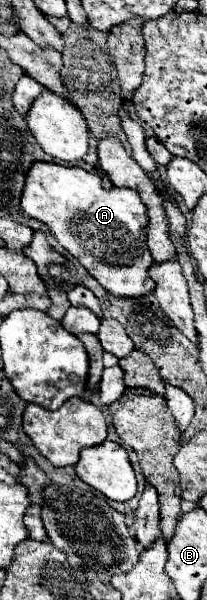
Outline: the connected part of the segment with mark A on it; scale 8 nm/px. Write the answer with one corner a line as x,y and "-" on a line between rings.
35,162
33,166
31,166
31,170
27,172
27,180
25,180
25,190
23,190
23,196
21,196
21,210
23,210
23,214
27,214
29,218
37,218
37,220
41,220
43,224
47,224
47,228
51,230
51,234
57,238
57,242
73,256
73,258
77,258
85,268
87,268
87,272
109,292
109,294
113,294
113,296
121,296
121,298
143,298
143,296
147,296
147,294
151,294
153,290
155,290
155,282
151,280
151,276
149,276
149,268
155,264
155,260
153,260
153,256
151,256
151,252
149,252
149,248
147,248
147,208
145,208
145,204
141,202
141,198
139,198
139,194
135,194
133,190
129,190
129,188
117,188
117,186
111,186
111,188
103,188
103,182
101,182
101,178
97,176
97,174
91,174
91,172
83,172
81,168
65,168
65,166
59,166
59,164
49,164
49,162

